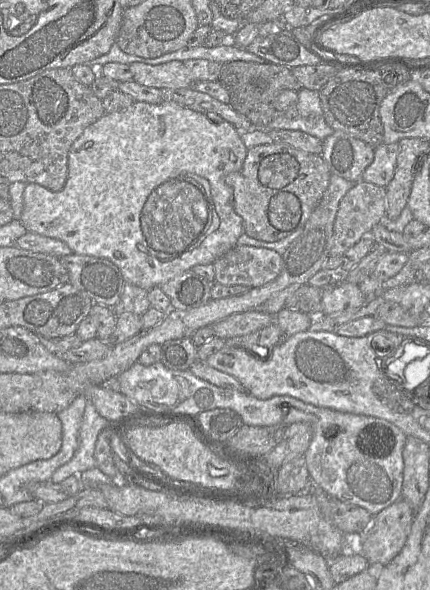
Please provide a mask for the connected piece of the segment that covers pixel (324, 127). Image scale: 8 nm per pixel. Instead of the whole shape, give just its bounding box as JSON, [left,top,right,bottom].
[267,88,333,141]

